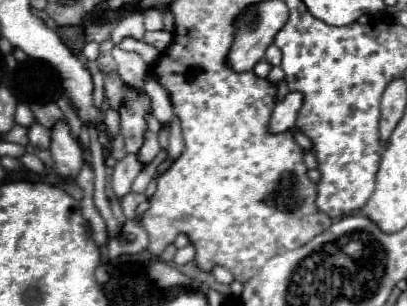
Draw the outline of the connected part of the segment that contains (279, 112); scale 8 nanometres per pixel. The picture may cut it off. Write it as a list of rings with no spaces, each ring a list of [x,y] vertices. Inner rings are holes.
[[[289,92],[273,110],[269,130],[271,132],[285,132],[295,126],[295,118],[299,114],[299,108],[303,104],[303,94]]]

